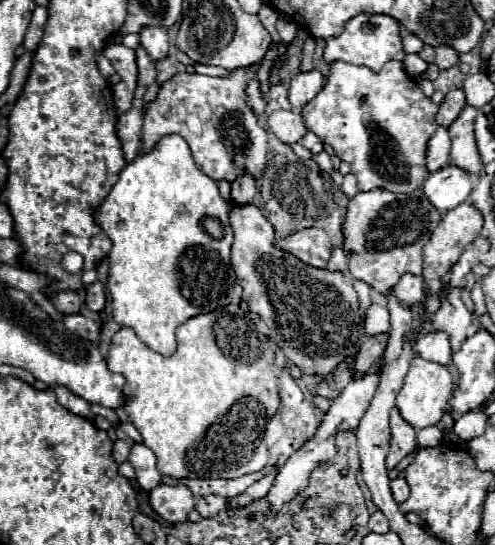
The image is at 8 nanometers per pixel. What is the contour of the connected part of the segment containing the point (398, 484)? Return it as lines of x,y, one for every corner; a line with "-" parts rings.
395,478
395,480
391,482
391,492
393,492
395,502
401,504
401,502
405,502
405,500
409,498
409,492
411,492
411,490
409,490
405,478

